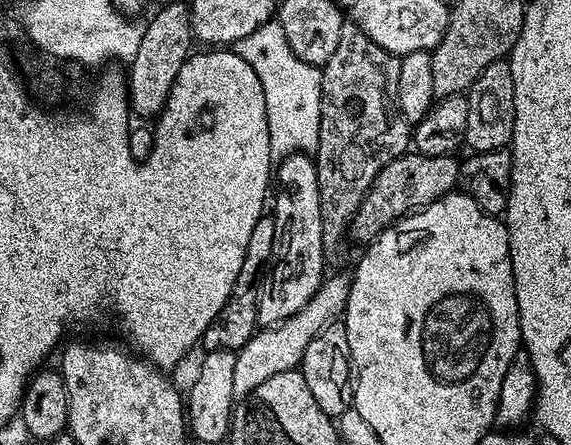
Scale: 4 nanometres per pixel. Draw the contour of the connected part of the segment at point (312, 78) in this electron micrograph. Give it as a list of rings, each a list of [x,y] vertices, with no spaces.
[[[272,21],[253,29],[249,37],[237,41],[233,45],[236,55],[241,56],[249,65],[253,65],[253,73],[261,81],[265,89],[265,109],[269,121],[269,149],[276,160],[296,153],[313,153],[319,144],[319,126],[321,125],[321,81],[323,72],[314,63],[306,63],[297,58],[285,39],[285,29],[277,21]]]

